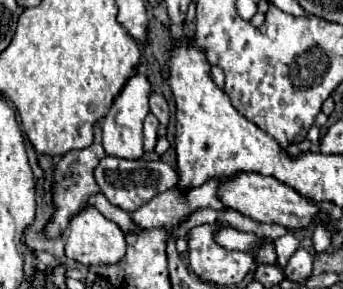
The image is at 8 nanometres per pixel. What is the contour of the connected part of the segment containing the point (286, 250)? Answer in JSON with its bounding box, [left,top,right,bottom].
[274,231,300,267]

